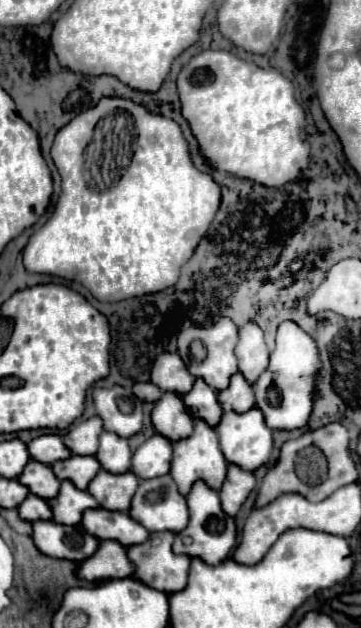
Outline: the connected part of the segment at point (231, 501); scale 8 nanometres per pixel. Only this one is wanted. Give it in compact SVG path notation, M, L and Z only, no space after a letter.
M229 464L227 480L223 482L223 486L219 490L221 506L225 506L225 512L235 516L253 488L255 488L253 472L247 472L247 470L241 470L235 464Z

